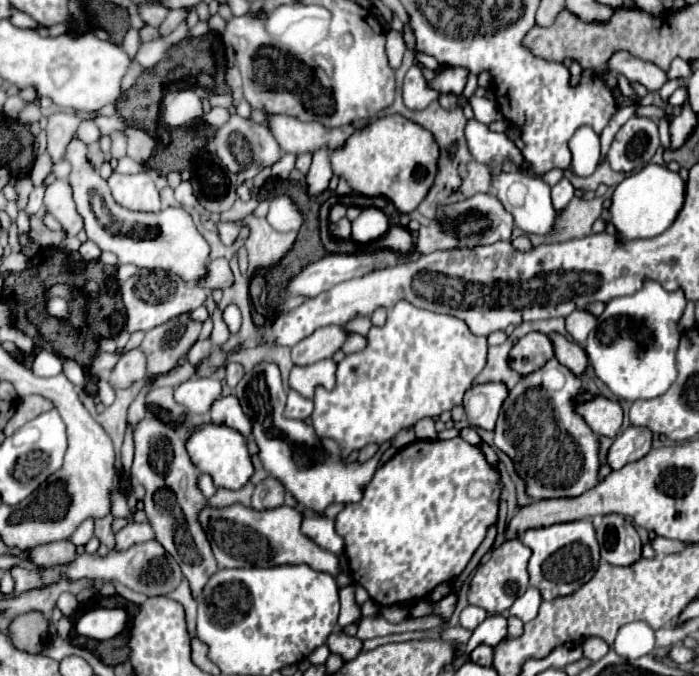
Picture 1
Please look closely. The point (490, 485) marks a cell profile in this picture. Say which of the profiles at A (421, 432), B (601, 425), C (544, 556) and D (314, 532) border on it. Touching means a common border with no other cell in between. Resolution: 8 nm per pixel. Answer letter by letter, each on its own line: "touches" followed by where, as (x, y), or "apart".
A: touches (426, 440)
B: apart
C: apart
D: touches (340, 535)

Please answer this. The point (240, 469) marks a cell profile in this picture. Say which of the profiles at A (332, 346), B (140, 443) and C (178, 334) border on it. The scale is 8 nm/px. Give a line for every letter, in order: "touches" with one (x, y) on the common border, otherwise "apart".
A: apart
B: touches (191, 459)
C: apart

